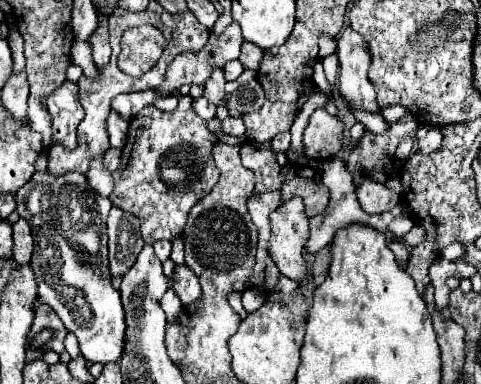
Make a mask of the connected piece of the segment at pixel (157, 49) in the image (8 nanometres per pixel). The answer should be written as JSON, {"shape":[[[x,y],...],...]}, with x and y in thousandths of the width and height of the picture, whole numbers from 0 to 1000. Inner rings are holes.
{"shape":[[[283,68],[258,83],[254,130],[245,146],[245,172],[254,188],[274,198],[295,198],[324,167],[341,135],[341,89],[316,68]]]}

